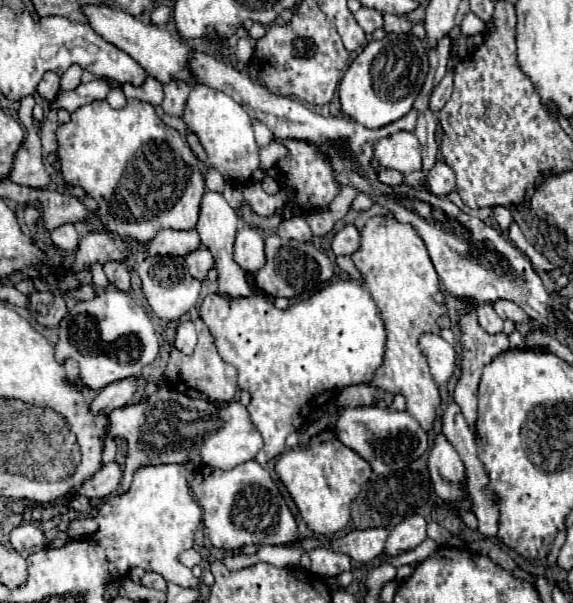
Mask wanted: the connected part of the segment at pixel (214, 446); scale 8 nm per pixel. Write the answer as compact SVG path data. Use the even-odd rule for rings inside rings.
M158 387L146 399L114 409L108 415L108 435L126 439L128 443L122 489L128 489L132 475L148 465L190 461L198 467L208 465L218 469L232 469L254 459L262 447L262 437L240 401L218 405L216 409L216 405L210 401L188 397L170 387Z

